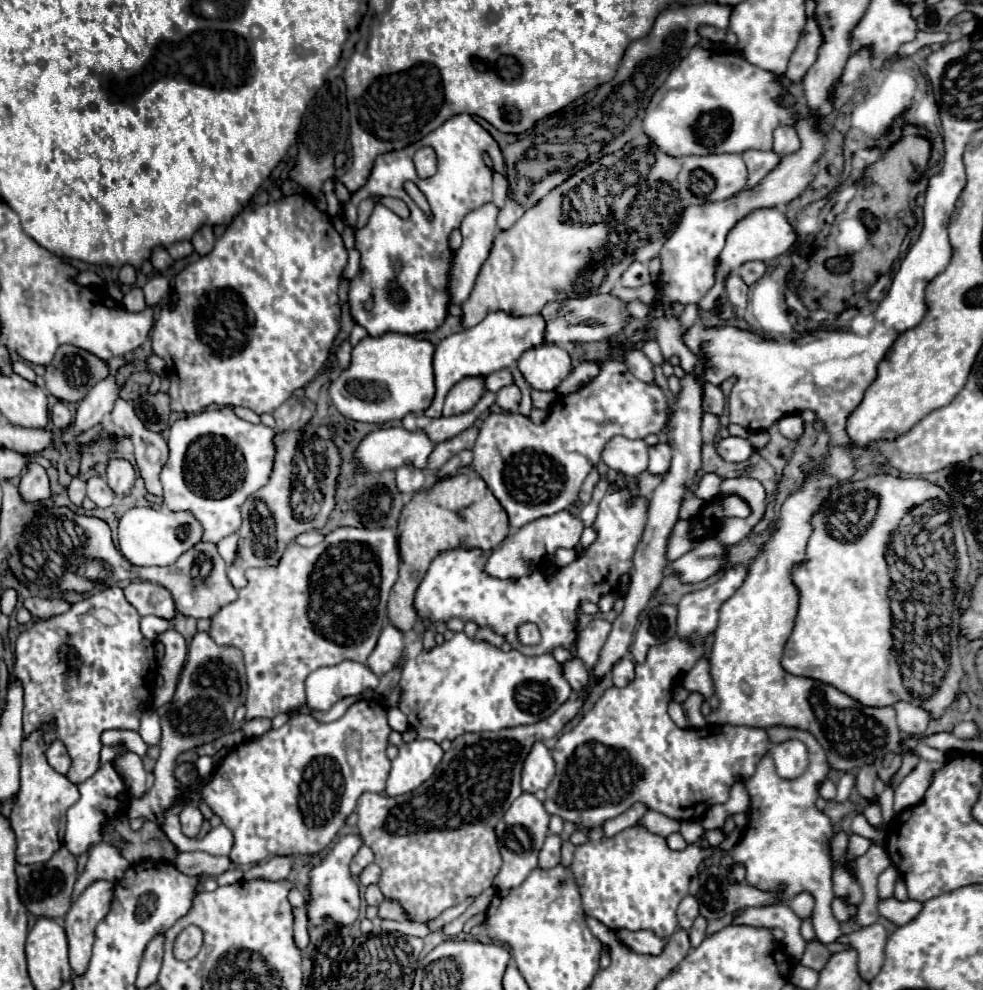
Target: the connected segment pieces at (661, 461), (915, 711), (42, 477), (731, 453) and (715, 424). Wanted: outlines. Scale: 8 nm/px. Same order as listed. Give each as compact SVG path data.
M657 443L649 447L649 467L651 475L663 475L669 471L671 465L671 447L667 443Z
M899 701L895 703L897 711L897 725L905 735L923 735L929 723L929 713L923 707Z
M29 461L19 483L19 491L25 501L41 501L41 499L51 497L47 471L39 463Z
M727 437L727 439L721 439L719 441L719 455L725 459L725 461L745 461L749 459L749 455L753 453L753 447L747 439L741 439L741 437Z
M707 413L703 415L703 425L701 425L701 433L703 433L703 443L713 443L719 431L719 417Z

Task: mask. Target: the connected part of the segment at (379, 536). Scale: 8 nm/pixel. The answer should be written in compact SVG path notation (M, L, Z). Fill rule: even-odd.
M337 527L315 547L291 543L277 565L247 571L247 585L239 589L239 599L223 607L211 619L211 639L217 645L237 647L243 653L247 673L247 713L245 719L269 717L305 703L305 679L319 667L337 665L345 659L365 663L387 617L387 599L397 581L399 549L395 529L351 529Z

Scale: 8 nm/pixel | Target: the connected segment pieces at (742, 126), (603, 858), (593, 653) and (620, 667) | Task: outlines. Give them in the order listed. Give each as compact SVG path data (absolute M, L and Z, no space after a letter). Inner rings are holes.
M695 45L695 49L691 49L691 53L679 63L677 69L671 71L667 81L655 91L655 97L651 97L643 119L643 129L659 149L671 153L673 157L743 153L747 149L769 151L773 147L775 125L793 125L791 113L777 103L779 95L783 95L787 101L793 101L793 97L779 87L773 73L747 63L743 55L735 51L711 51Z
M633 825L617 833L615 837L605 837L601 827L593 827L587 833L587 841L575 847L575 855L571 861L571 871L581 891L583 909L589 917L599 919L613 931L619 929L651 929L657 937L669 937L677 929L677 905L689 893L689 881L697 875L697 867L703 859L711 857L715 849L699 849L697 845L689 845L685 851L671 851L663 837L649 833L643 825Z
M593 619L585 629L579 631L577 637L577 657L587 665L593 667L599 659L599 653L607 641L611 631L611 623L605 619Z
M629 655L621 657L621 659L613 665L611 675L613 675L615 687L625 687L625 685L629 685L629 683L633 681L633 677L635 677L635 663L633 663L633 659L631 659Z

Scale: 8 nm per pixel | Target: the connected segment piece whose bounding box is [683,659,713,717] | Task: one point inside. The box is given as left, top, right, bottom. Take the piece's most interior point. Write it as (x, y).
(698, 679)

